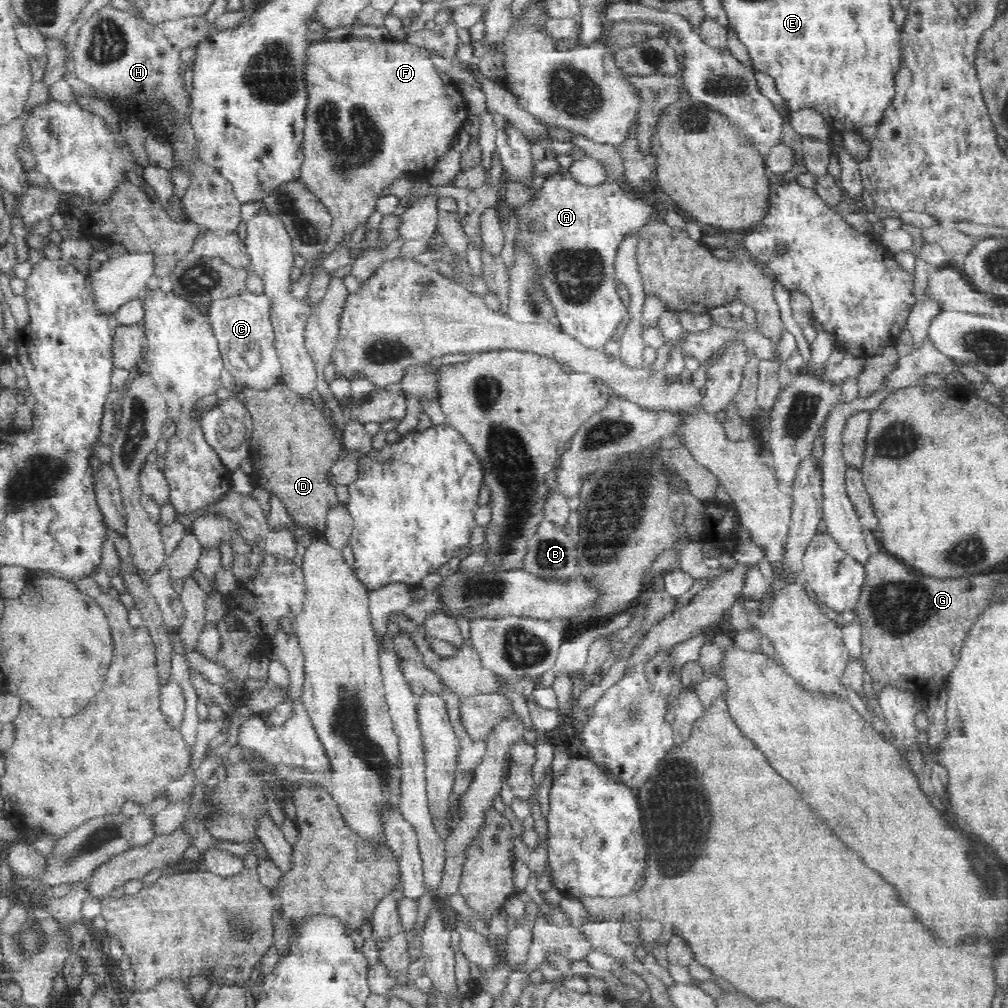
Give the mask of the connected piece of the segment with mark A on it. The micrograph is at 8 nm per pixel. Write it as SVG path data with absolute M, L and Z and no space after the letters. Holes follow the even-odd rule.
M566 169L546 176L534 204L529 202L516 208L520 228L516 239L520 239L532 251L536 263L540 265L540 281L556 307L561 331L573 336L582 346L602 350L608 340L611 340L618 323L628 316L629 307L624 304L615 283L616 251L624 236L634 229L640 230L648 220L652 220L653 213L652 206L642 199L632 199L618 181L610 180L602 186L584 186L578 184ZM532 219L538 219L540 225L546 225L548 232L542 236L526 236L527 224Z

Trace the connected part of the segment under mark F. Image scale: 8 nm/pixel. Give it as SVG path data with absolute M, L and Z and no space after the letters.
M347 35L342 40L329 39L320 42L310 41L305 48L304 62L304 83L305 94L307 94L307 105L305 106L304 118L304 140L303 153L305 159L301 168L300 180L312 194L315 194L326 205L328 213L333 217L330 237L323 246L322 253L327 255L332 249L338 248L335 244L341 241L341 236L348 231L352 233L358 226L364 222L376 210L376 200L383 190L396 178L405 172L430 172L438 164L439 158L451 150L457 133L464 124L464 119L469 115L468 105L464 102L464 97L457 91L454 83L444 84L438 72L436 72L430 52L425 48L410 44L410 42L396 41L393 39L370 40L370 38L356 38L353 35Z

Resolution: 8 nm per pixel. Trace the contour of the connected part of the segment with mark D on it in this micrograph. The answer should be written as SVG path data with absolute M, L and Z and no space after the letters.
M282 383L274 385L270 390L241 388L238 397L251 412L255 426L250 440L249 458L253 463L251 476L256 480L257 486L266 489L282 501L292 519L308 525L311 534L324 534L327 528L327 514L339 503L336 491L338 483L331 474L331 468L343 454L341 440L339 436L334 436L336 429L330 417L318 410L310 397L297 396Z

